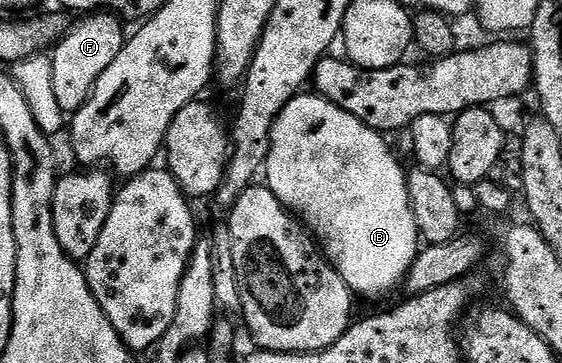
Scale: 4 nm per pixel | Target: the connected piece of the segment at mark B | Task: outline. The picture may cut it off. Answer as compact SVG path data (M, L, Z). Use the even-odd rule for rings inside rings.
M300 94L295 96L281 110L279 117L271 128L271 148L267 152L265 172L267 168L267 180L265 187L277 197L288 212L294 214L305 225L306 231L317 241L318 247L327 258L327 263L334 268L335 272L347 283L352 293L359 292L387 292L395 283L402 281L411 269L411 263L421 251L421 240L417 235L415 215L411 209L411 199L407 193L407 181L404 173L401 174L397 165L391 161L386 150L383 149L384 137L367 124L362 124L353 114L341 110L333 102L318 94Z

